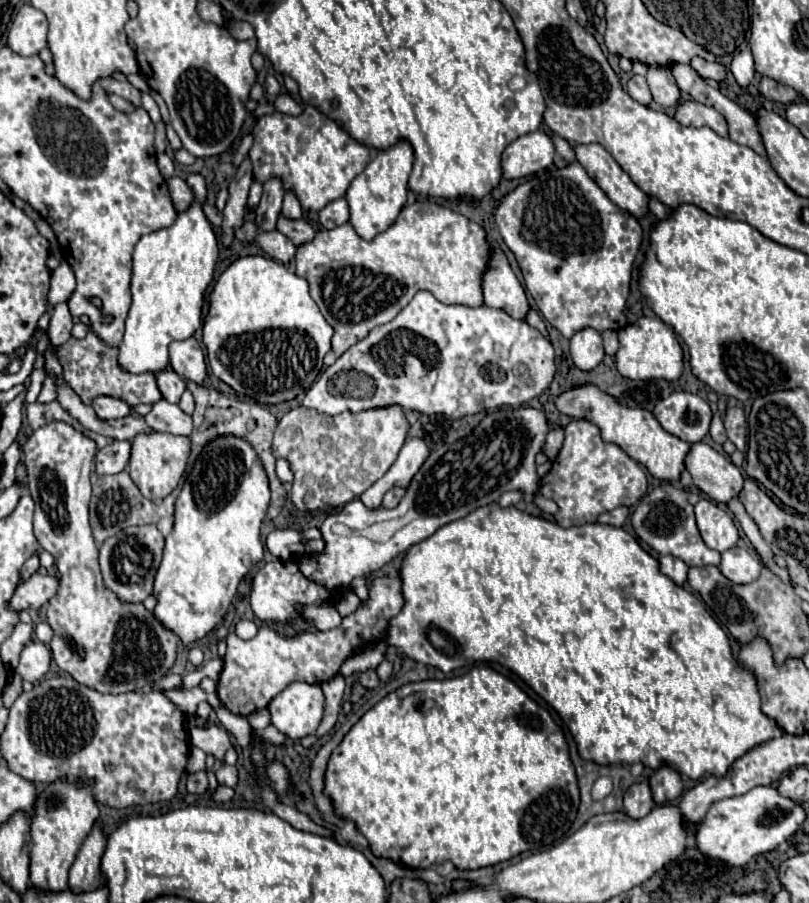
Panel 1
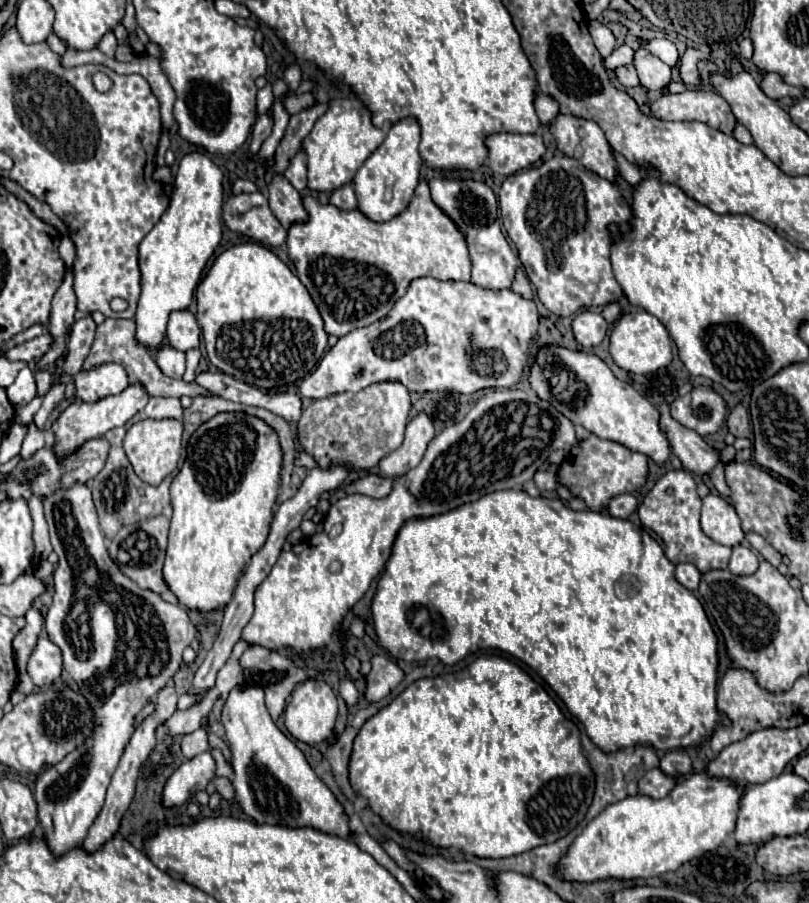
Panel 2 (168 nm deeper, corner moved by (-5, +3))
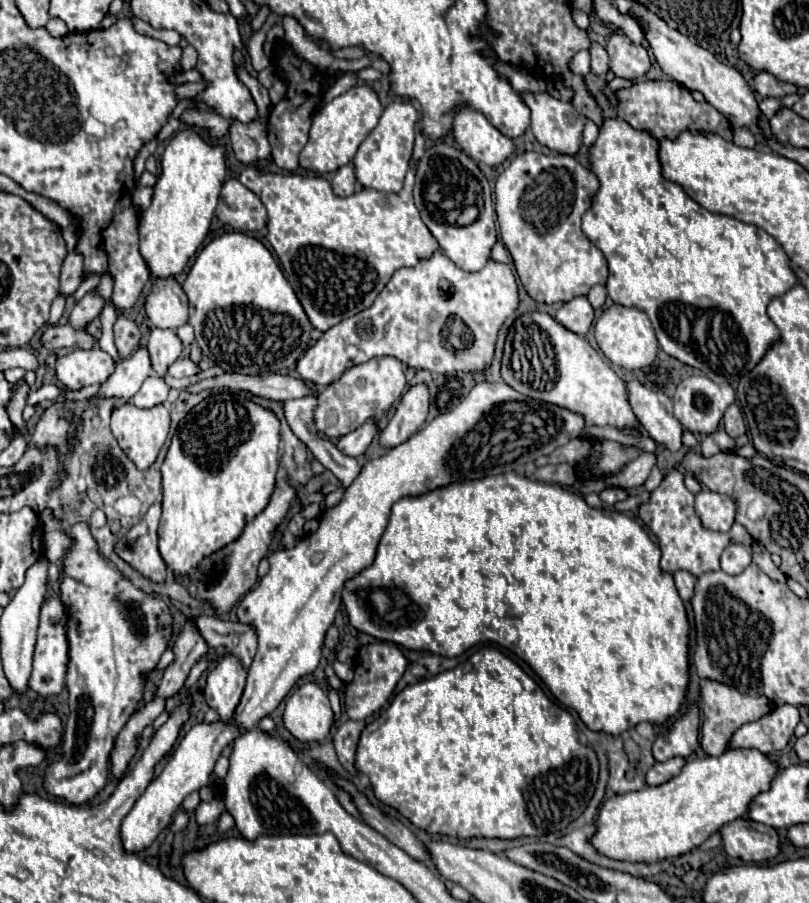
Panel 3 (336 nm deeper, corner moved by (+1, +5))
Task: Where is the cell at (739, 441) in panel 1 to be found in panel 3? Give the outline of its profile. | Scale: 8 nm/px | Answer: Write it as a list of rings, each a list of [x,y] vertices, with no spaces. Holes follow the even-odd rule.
[[[733,404],[733,406],[727,408],[725,418],[723,418],[723,424],[725,424],[725,432],[729,436],[733,436],[733,438],[737,438],[737,436],[741,436],[741,434],[747,432],[745,422],[743,422],[743,414],[741,414],[741,410],[739,410],[737,404]]]

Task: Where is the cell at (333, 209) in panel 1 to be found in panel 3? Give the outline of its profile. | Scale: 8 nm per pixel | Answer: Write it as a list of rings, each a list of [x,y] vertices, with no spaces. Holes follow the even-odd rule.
[[[351,164],[341,166],[341,168],[335,172],[331,184],[333,184],[333,192],[335,192],[337,196],[351,196],[351,194],[355,192],[355,184],[357,184],[353,166],[351,166]]]

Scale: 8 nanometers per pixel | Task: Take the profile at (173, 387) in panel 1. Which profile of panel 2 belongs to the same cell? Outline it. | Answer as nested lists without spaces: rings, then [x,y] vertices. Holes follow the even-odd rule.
[[[165,344],[157,350],[155,360],[157,360],[157,366],[163,370],[165,376],[183,378],[183,372],[185,372],[185,354],[183,352]]]

